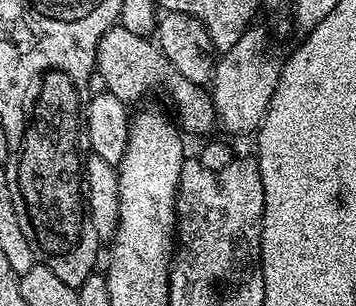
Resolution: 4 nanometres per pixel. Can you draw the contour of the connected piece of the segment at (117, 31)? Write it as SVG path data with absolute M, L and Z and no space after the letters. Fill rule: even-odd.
M121 22L101 34L101 42L97 42L95 72L103 79L105 91L113 94L113 98L121 98L121 102L128 106L134 105L134 100L141 99L154 84L167 84L173 80L171 64L158 43L147 36L133 34L133 30L125 30Z

